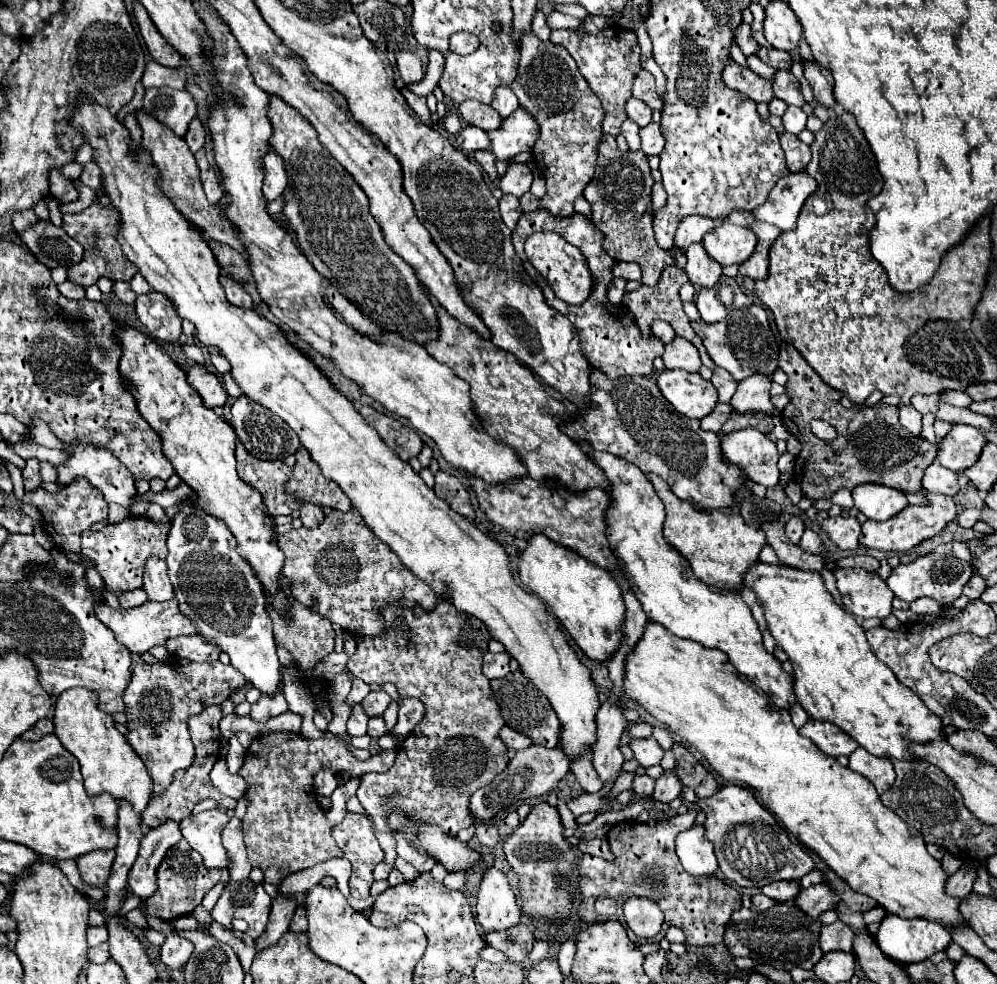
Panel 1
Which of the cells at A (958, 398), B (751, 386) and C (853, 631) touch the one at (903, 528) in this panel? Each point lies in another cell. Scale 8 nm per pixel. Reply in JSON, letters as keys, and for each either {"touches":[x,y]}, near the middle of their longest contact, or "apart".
{"A":"apart","B":"apart","C":"apart"}

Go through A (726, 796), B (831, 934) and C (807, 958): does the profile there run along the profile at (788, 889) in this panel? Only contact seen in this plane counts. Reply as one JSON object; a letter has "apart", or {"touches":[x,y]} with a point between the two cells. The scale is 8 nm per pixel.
{"A":{"touches":[778,881]},"B":"apart","C":{"touches":[784,901]}}

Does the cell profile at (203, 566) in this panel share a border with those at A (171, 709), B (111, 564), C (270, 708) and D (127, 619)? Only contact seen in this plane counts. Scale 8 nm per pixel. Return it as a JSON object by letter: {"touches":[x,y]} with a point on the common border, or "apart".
{"A":{"touches":[238,671]},"B":{"touches":[165,542]},"C":{"touches":[272,693]},"D":{"touches":[185,616]}}

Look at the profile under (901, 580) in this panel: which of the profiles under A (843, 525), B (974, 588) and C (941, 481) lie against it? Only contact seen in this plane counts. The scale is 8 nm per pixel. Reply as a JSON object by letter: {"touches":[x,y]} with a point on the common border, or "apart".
{"A":"apart","B":{"touches":[967,582]},"C":"apart"}

